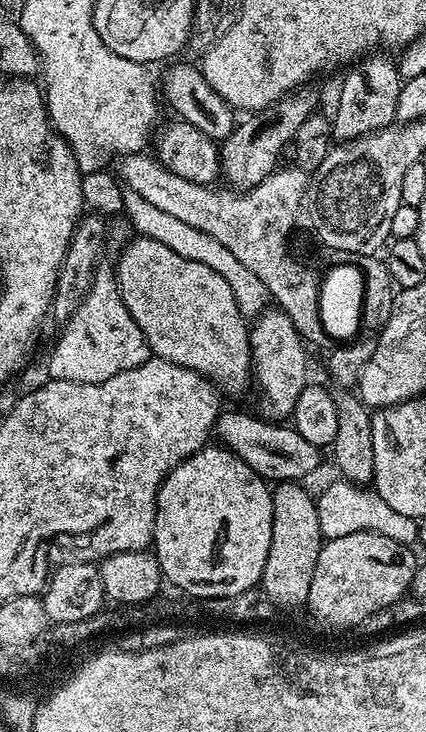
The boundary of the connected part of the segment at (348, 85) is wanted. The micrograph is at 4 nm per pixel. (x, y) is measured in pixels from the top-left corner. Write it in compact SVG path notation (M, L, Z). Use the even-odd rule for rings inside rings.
M369 54L347 69L336 100L336 113L331 113L332 134L337 141L356 140L370 132L380 132L397 123L396 111L402 83L395 59L381 54Z

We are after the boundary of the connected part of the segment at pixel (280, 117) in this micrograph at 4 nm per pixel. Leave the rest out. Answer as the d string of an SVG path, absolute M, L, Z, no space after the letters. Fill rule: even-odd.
M312 82L302 84L295 92L289 92L270 107L245 115L245 120L241 119L231 135L222 141L219 145L222 176L233 184L229 184L233 189L247 190L258 186L258 182L277 171L281 163L280 155L287 144L289 147L295 141L298 126L302 126L302 122L306 122L306 118L319 109L316 107L320 104L320 92L314 85Z

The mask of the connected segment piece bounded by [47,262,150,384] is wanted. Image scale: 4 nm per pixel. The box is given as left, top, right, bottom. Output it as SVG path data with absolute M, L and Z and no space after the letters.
M111 263L97 267L92 285L82 302L63 325L64 333L56 340L48 356L47 375L54 380L101 384L122 370L134 370L150 358L150 349L138 322L126 310L116 285L116 270Z

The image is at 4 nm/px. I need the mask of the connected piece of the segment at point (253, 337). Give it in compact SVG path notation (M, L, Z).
M265 310L255 317L251 321L248 337L252 347L252 374L255 387L260 387L263 415L276 422L283 421L291 417L298 394L302 394L304 387L310 383L306 341L298 334L288 315L279 310Z

